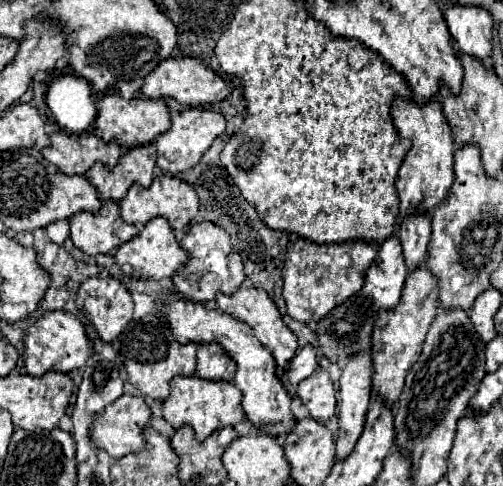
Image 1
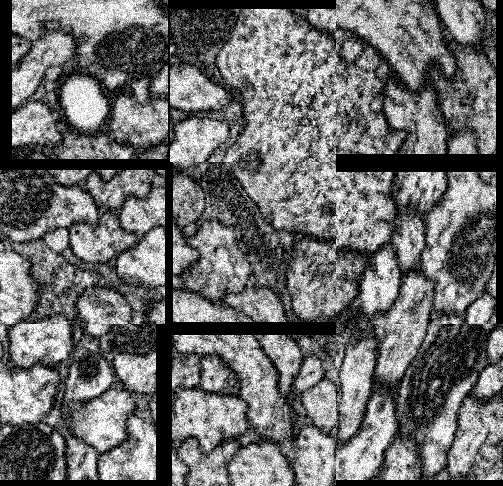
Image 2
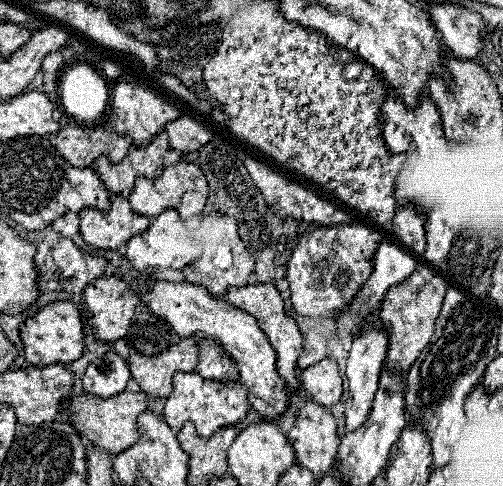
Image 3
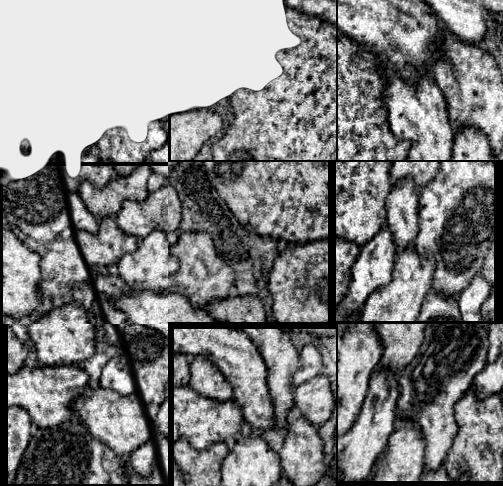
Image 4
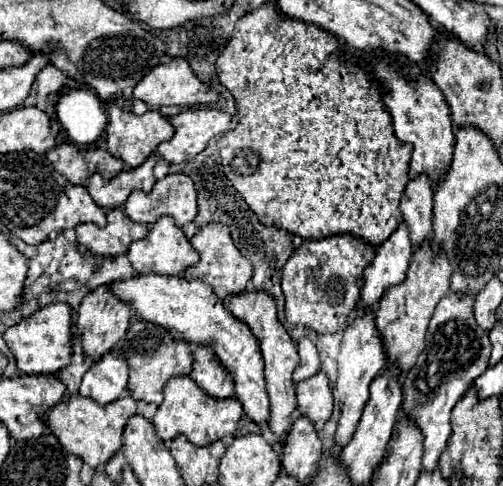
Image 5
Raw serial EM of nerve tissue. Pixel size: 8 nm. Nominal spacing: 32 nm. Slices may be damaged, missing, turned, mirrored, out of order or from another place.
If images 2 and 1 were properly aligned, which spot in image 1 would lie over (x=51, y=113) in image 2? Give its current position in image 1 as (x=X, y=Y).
(x=40, y=116)

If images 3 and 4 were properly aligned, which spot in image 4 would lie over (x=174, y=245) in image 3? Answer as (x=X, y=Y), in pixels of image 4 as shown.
(x=160, y=263)

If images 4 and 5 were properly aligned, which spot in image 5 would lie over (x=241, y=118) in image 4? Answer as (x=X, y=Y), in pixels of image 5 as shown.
(x=248, y=117)

